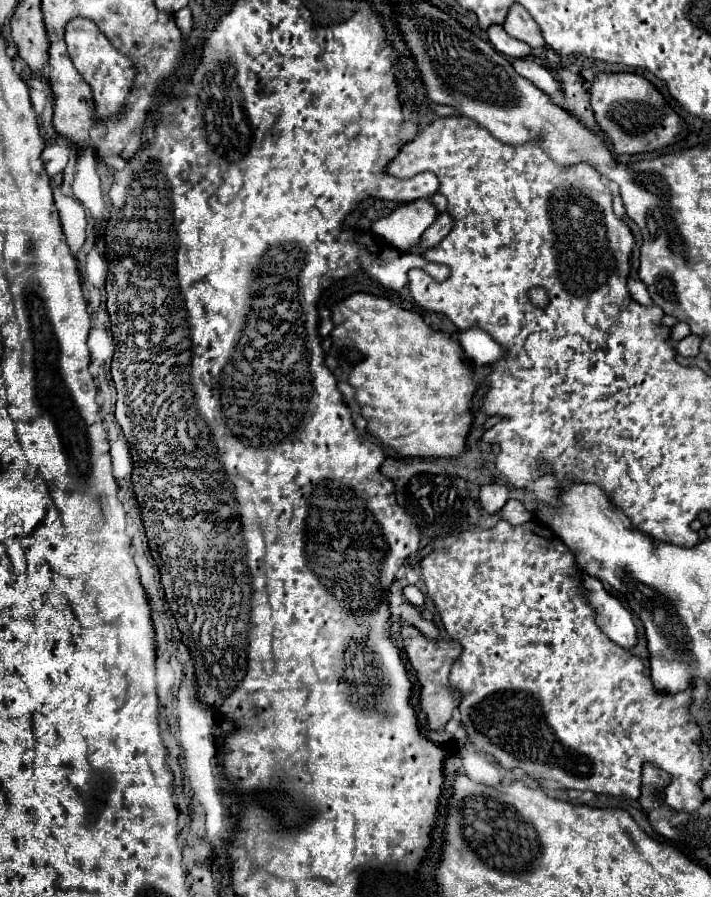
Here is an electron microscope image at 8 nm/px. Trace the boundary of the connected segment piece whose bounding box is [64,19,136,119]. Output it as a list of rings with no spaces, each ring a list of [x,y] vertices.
[[[88,19],[70,21],[66,26],[64,39],[68,45],[68,53],[70,53],[72,61],[76,63],[78,73],[92,87],[96,119],[110,119],[114,115],[120,115],[124,109],[124,101],[130,95],[134,75],[136,75],[132,59],[122,55],[120,51],[116,51],[110,45],[110,41],[98,31],[98,27]]]

